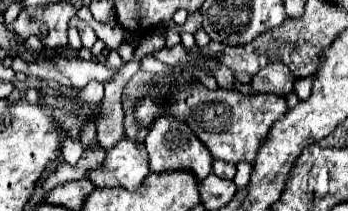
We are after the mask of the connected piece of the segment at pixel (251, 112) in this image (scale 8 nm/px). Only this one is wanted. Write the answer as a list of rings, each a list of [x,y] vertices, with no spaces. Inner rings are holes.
[[[142,65],[140,71],[126,83],[124,87],[124,93],[122,93],[122,109],[124,109],[124,137],[142,145],[144,139],[146,139],[146,133],[150,129],[148,127],[142,127],[136,117],[134,117],[134,107],[136,103],[146,95],[146,93],[152,93],[152,89],[162,89],[162,97],[166,97],[166,113],[162,115],[170,115],[174,117],[176,121],[184,121],[192,133],[208,147],[208,151],[212,153],[214,159],[222,159],[222,161],[228,161],[228,163],[238,163],[238,161],[248,161],[248,163],[254,163],[256,155],[258,155],[258,149],[260,149],[260,143],[262,143],[262,137],[266,137],[266,133],[270,131],[270,125],[274,121],[278,121],[282,117],[282,113],[286,113],[286,101],[284,97],[280,95],[274,95],[274,93],[254,93],[254,95],[242,95],[240,91],[234,91],[234,89],[216,89],[216,91],[210,91],[202,85],[198,85],[196,81],[186,81],[184,77],[180,75],[160,75],[160,73],[152,73],[152,65]]]

